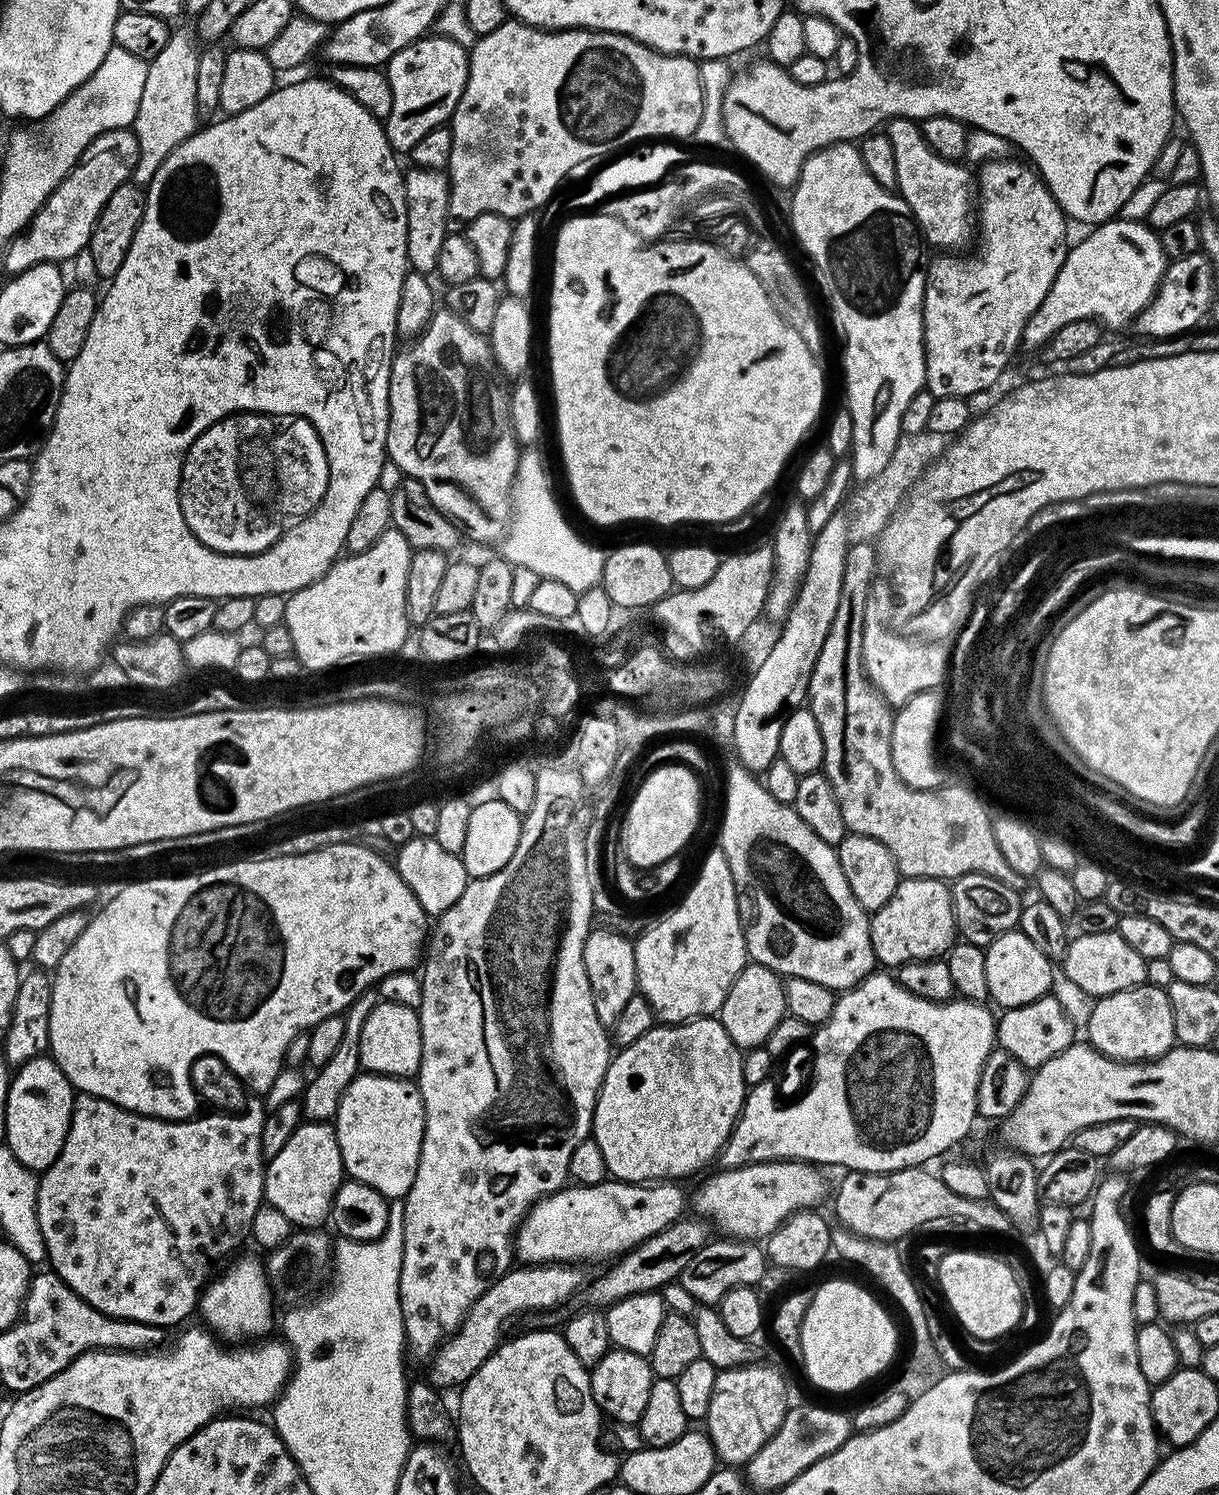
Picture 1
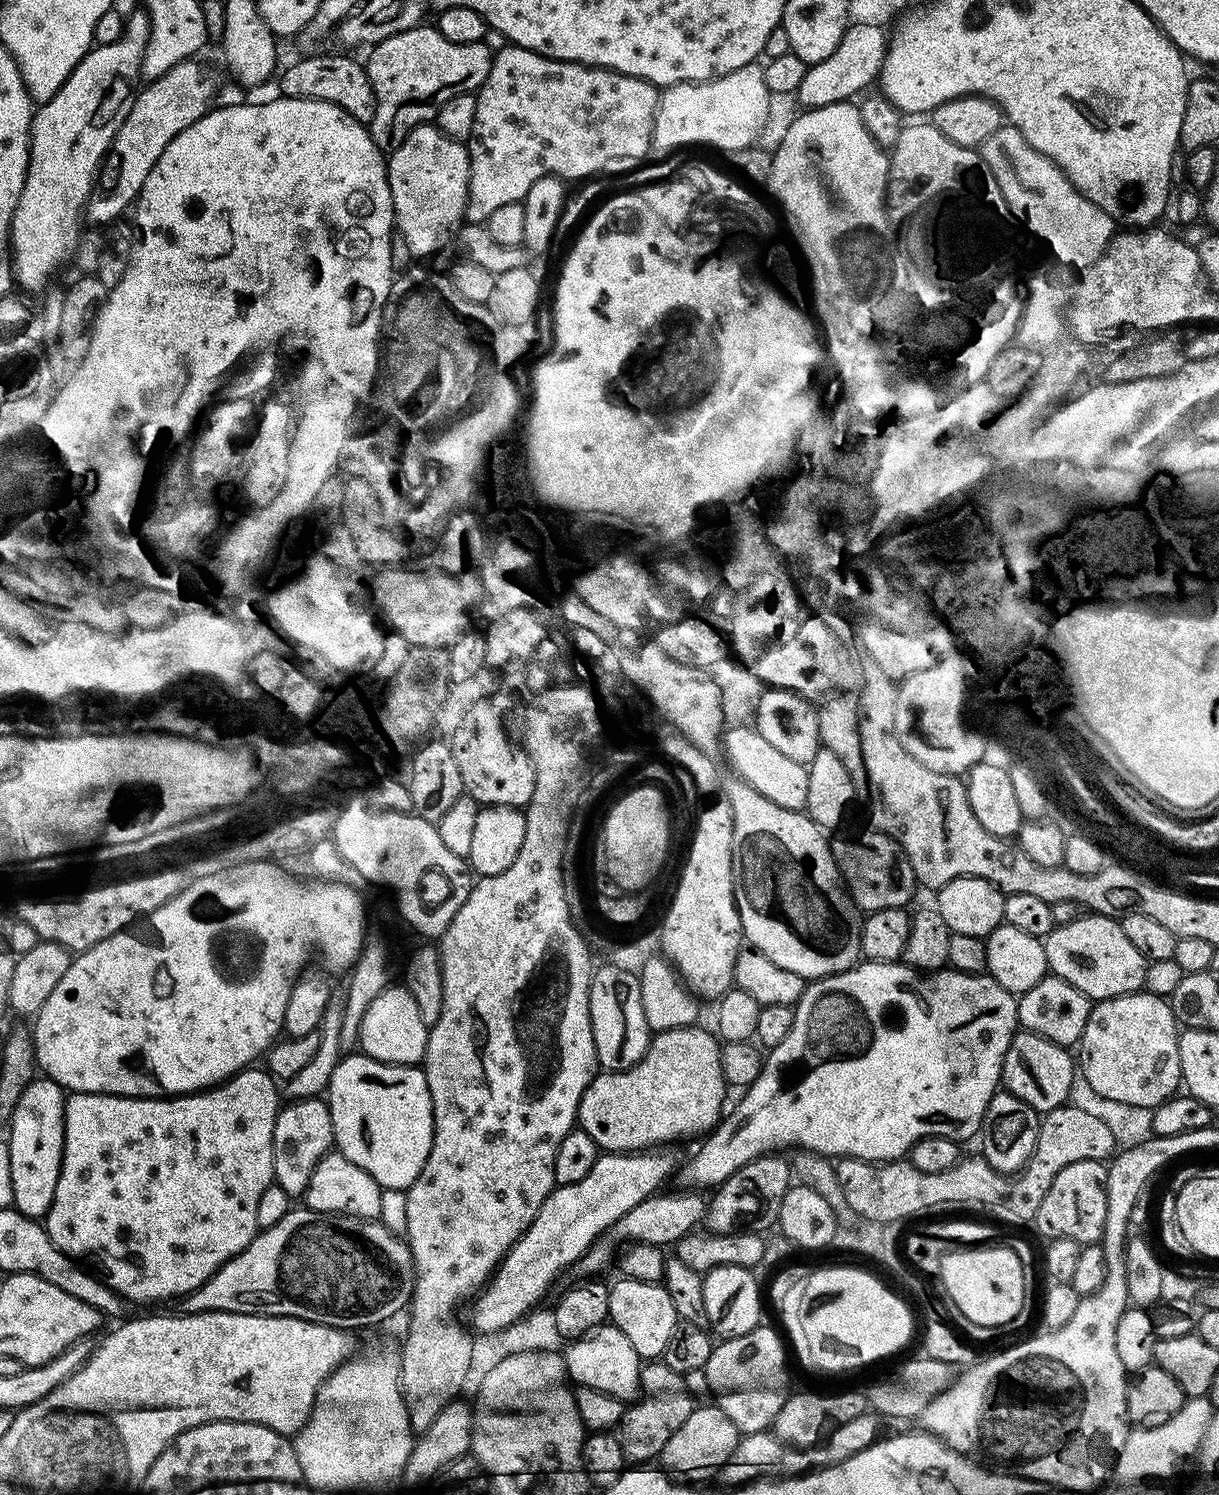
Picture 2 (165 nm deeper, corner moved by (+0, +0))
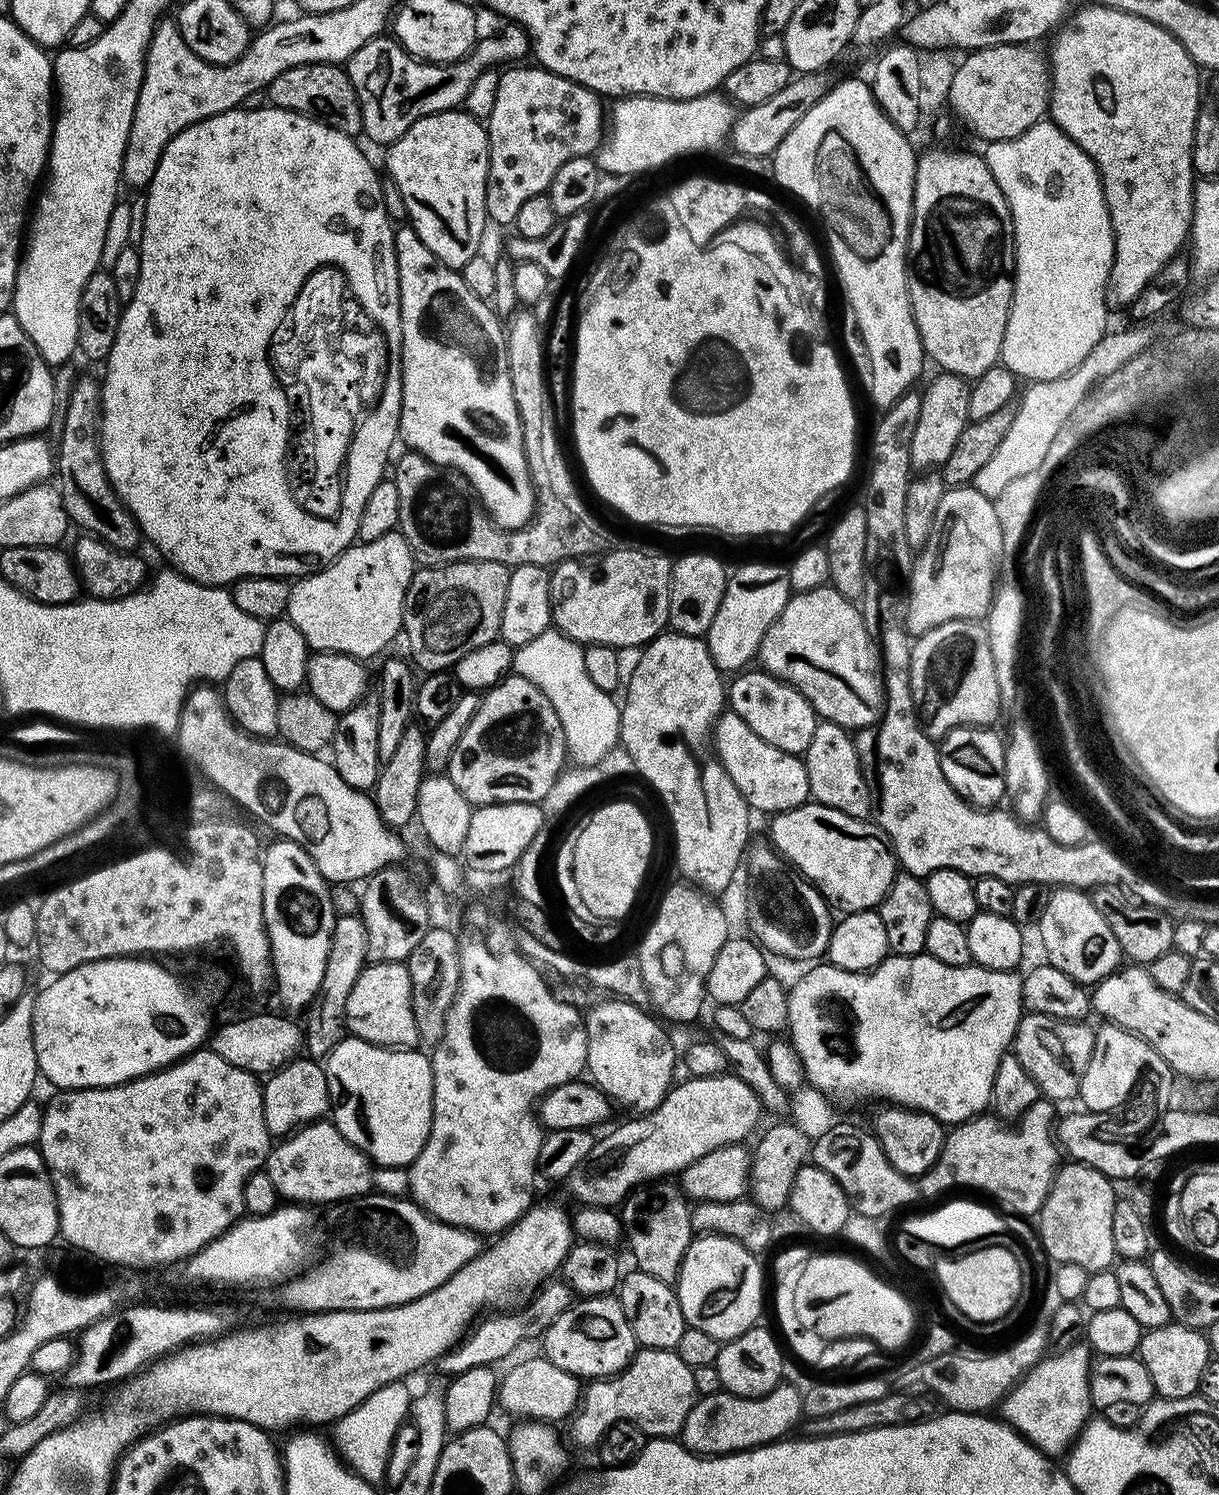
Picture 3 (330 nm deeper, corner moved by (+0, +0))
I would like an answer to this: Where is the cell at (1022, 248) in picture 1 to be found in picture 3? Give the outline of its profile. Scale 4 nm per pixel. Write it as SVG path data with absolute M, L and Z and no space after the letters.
M948 372L937 373L936 376L921 393L921 410L912 436L910 463L918 472L945 465L954 450L958 436L969 423L969 383L963 377L950 375Z

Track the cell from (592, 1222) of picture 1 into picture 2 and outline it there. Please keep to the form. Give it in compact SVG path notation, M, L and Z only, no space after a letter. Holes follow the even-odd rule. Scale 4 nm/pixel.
M860 962L844 972L836 972L833 976L822 976L818 980L811 981L805 987L800 1001L794 1005L796 1013L790 1034L786 1034L784 1041L778 1042L778 1046L774 1046L767 1053L763 1070L741 1095L744 1097L733 1106L732 1113L730 1108L720 1123L699 1141L700 1149L685 1164L683 1161L678 1172L678 1177L680 1176L681 1182L684 1183L681 1185L688 1190L715 1189L722 1182L726 1182L730 1174L742 1170L746 1162L754 1162L754 1158L759 1156L783 1153L785 1151L783 1148L817 1152L820 1156L829 1158L887 1162L907 1157L920 1139L931 1136L941 1136L957 1142L964 1142L971 1136L973 1139L979 1133L982 1114L990 1098L1002 1084L1004 1055L1012 1037L1018 1031L1016 1002L1017 997L1013 993L998 986L998 982L987 974L971 976L955 970L936 970L931 974L925 974L923 971L909 968L903 962ZM795 1068L804 1073L793 1084L788 1084L784 1088L784 1072L792 1072Z

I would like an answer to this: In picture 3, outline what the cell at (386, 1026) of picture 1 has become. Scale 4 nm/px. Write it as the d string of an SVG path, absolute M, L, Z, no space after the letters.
M404 962L369 963L358 974L358 982L346 1002L346 1022L351 1035L383 1048L412 1050L420 1044L416 1025L416 1011L412 1008L412 974Z

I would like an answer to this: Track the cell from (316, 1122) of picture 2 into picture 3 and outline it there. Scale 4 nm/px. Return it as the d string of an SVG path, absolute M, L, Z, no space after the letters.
M297 1058L279 1068L263 1081L262 1110L268 1133L274 1138L284 1138L315 1120L325 1119L330 1112L328 1089L330 1081L324 1073L324 1064L311 1058Z

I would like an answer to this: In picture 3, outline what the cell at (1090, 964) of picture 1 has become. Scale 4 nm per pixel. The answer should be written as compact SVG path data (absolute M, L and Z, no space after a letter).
M1055 887L1038 921L1045 961L1085 986L1095 985L1117 971L1124 960L1121 947L1099 907L1076 888Z

